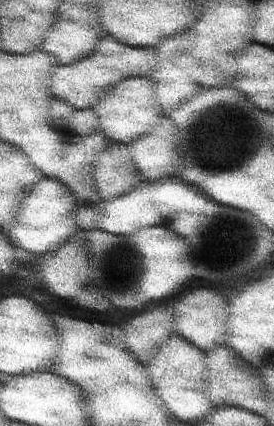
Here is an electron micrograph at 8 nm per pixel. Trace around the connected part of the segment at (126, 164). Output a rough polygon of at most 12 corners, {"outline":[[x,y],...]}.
{"outline":[[128,144],[102,148],[95,185],[104,202],[147,183]]}

